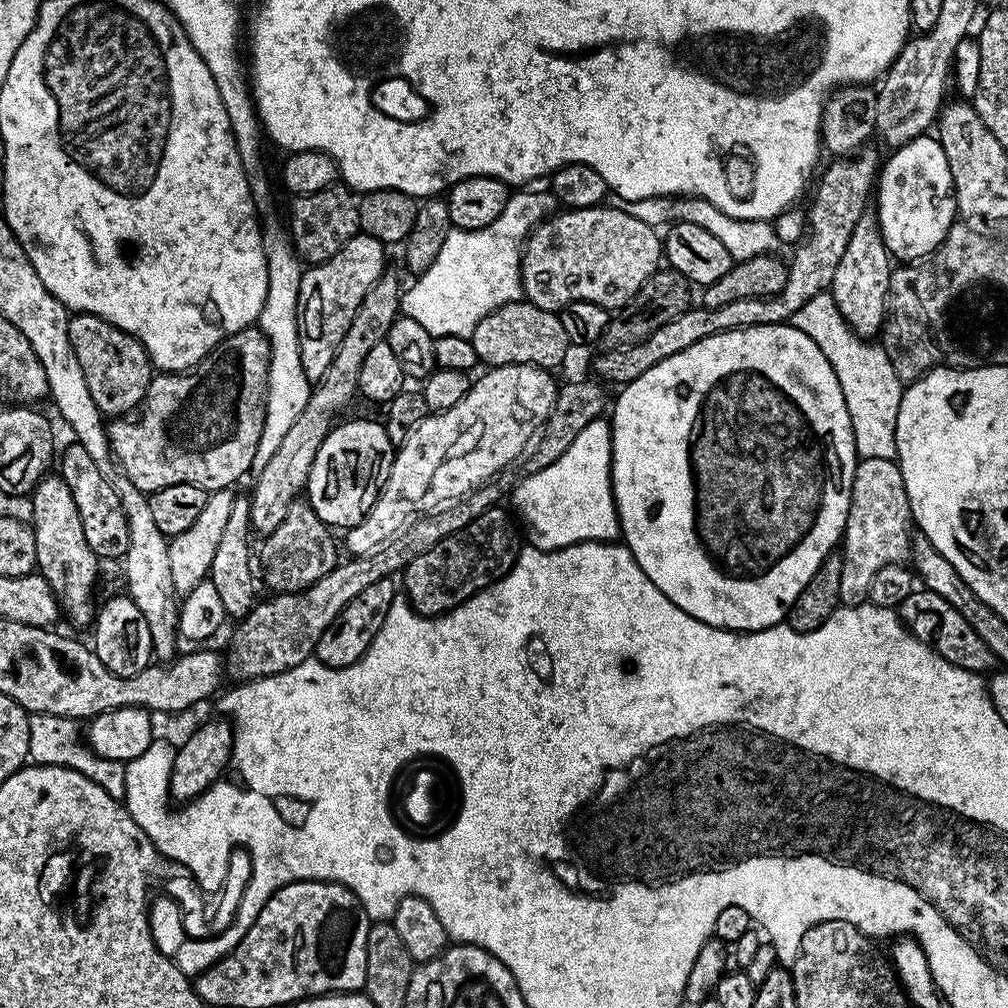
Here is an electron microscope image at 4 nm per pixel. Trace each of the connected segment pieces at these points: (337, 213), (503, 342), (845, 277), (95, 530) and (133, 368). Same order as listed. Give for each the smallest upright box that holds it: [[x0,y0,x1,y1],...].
[[286,182,360,265],[470,298,570,370],[830,200,893,338],[58,442,130,561],[68,312,154,418]]

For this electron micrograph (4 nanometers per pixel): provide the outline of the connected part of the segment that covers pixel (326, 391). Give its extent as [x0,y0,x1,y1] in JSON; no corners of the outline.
[250,270,402,538]

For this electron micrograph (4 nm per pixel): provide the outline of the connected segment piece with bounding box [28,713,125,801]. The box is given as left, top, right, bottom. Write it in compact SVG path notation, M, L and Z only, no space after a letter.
M33 713L28 719L30 726L29 759L36 764L62 764L76 769L97 782L111 797L121 801L125 796L125 763L96 755L85 742L79 721L65 716Z

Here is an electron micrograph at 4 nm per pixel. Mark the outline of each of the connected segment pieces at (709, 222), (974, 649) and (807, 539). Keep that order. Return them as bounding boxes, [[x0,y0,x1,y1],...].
[[618,196,782,261],[898,590,998,674],[610,322,858,632]]

